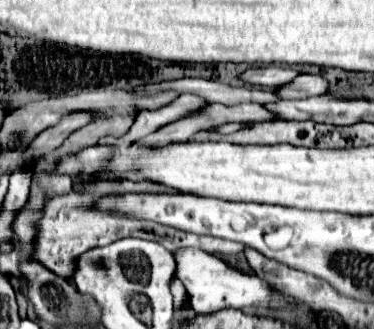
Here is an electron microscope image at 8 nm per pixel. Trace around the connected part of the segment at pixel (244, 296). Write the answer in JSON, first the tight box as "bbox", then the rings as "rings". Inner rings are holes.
{"bbox":[173,247,285,313],"rings":[[[181,247],[173,251],[175,259],[175,277],[185,285],[189,293],[189,301],[195,309],[195,313],[213,313],[219,309],[245,309],[245,307],[273,307],[279,309],[285,305],[279,291],[271,289],[263,279],[257,275],[245,275],[227,263],[223,263],[219,257],[209,255],[195,247]]]}

